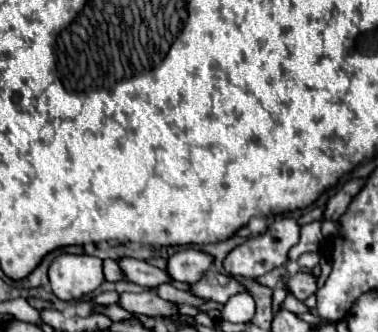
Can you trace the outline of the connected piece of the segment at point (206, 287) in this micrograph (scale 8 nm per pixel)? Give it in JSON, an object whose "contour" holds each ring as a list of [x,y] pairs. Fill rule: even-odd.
{"contour":[[[209,269],[199,283],[191,285],[191,293],[197,297],[203,297],[207,301],[217,301],[217,303],[227,303],[229,297],[247,291],[245,285],[241,285],[235,277],[229,277],[225,273]]]}

